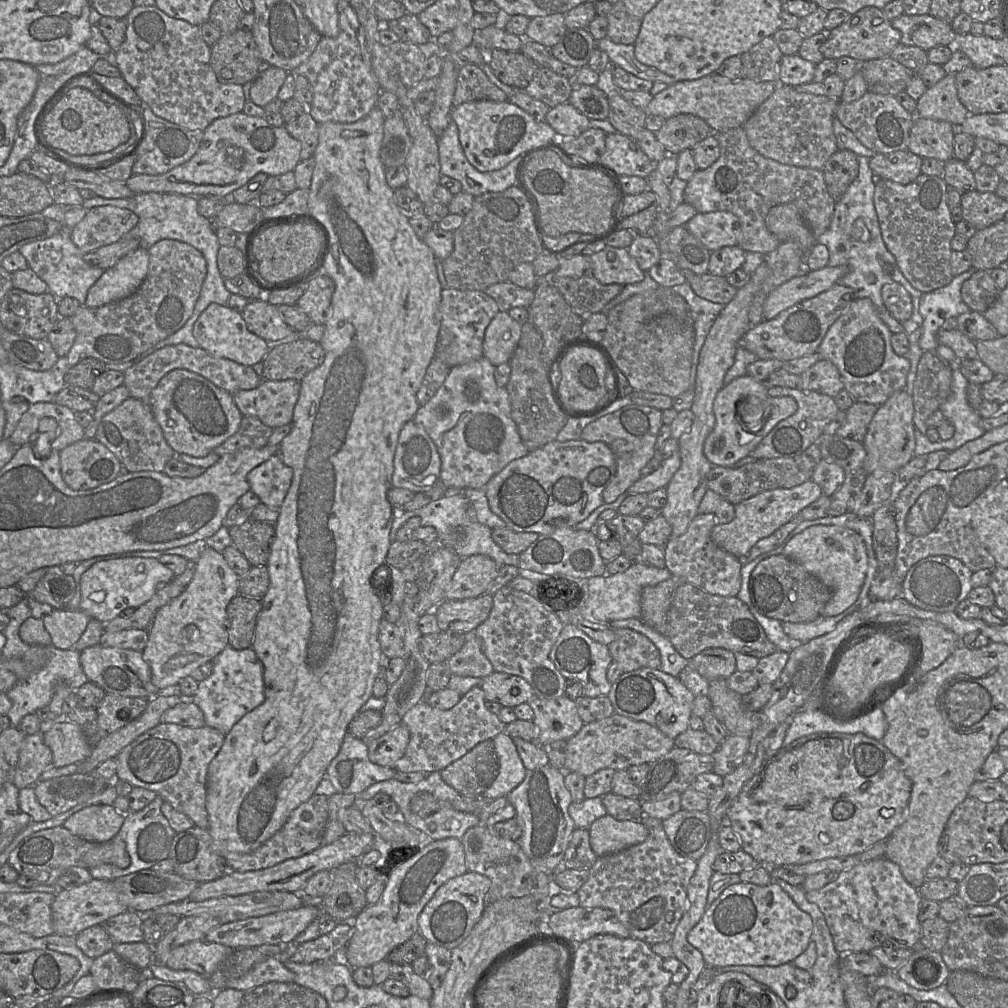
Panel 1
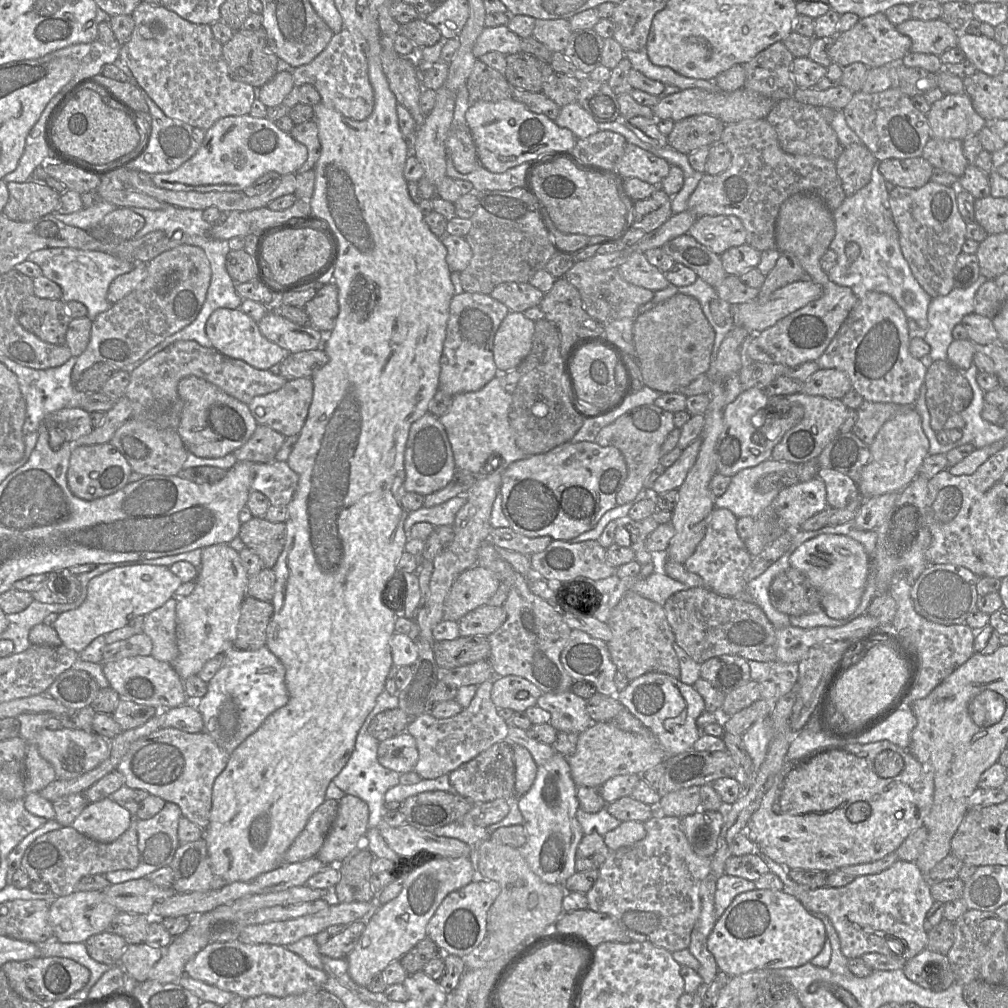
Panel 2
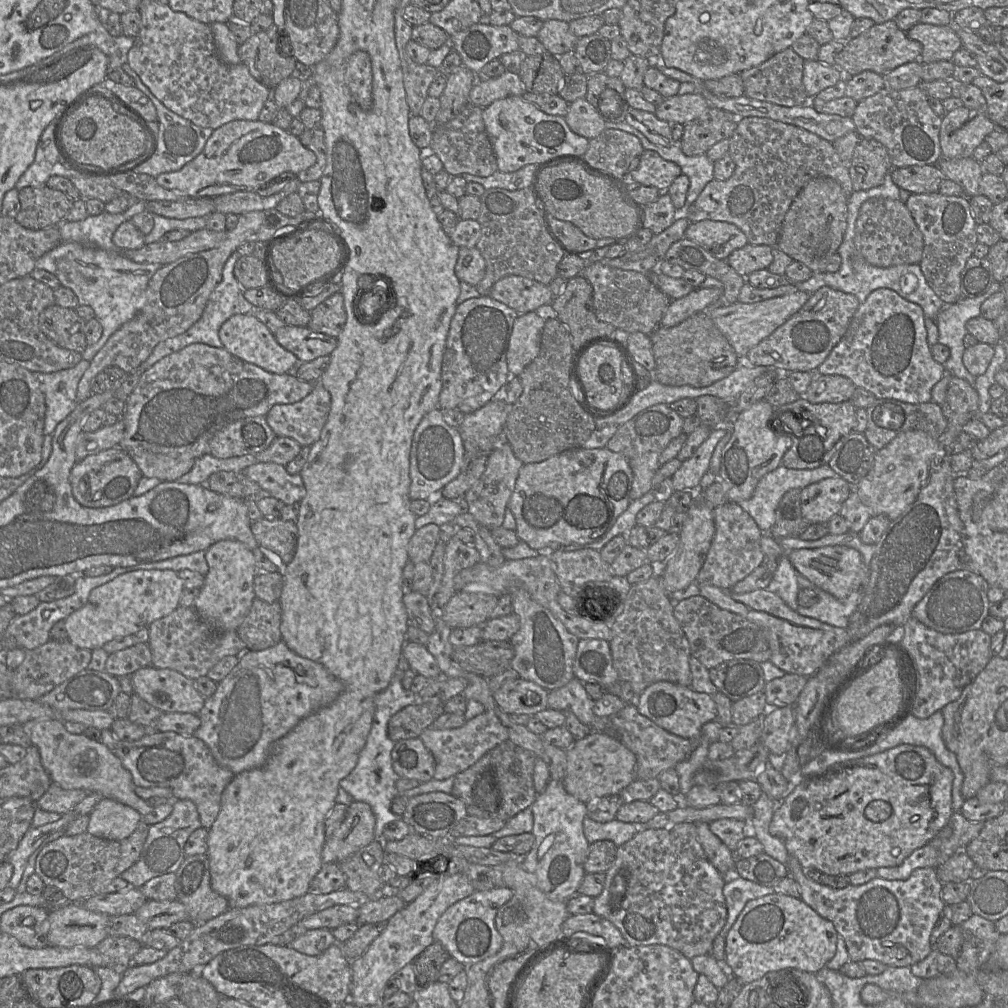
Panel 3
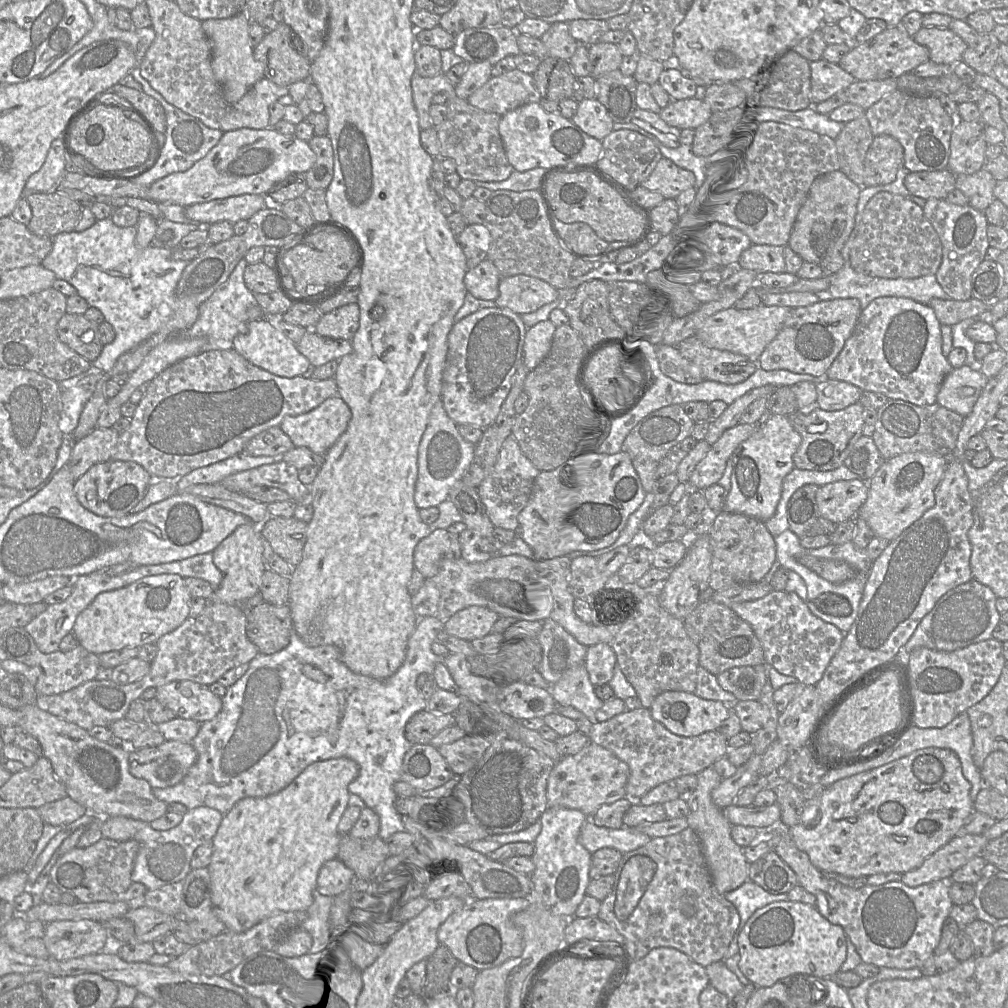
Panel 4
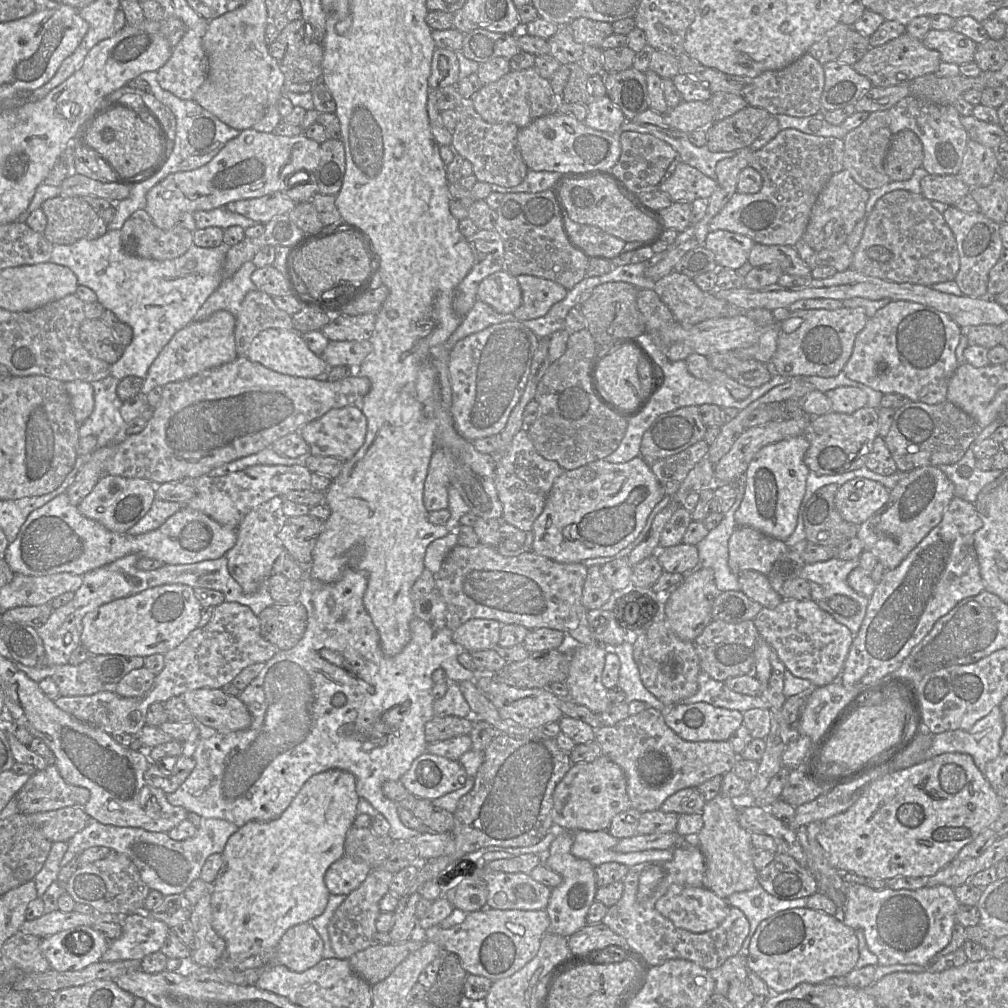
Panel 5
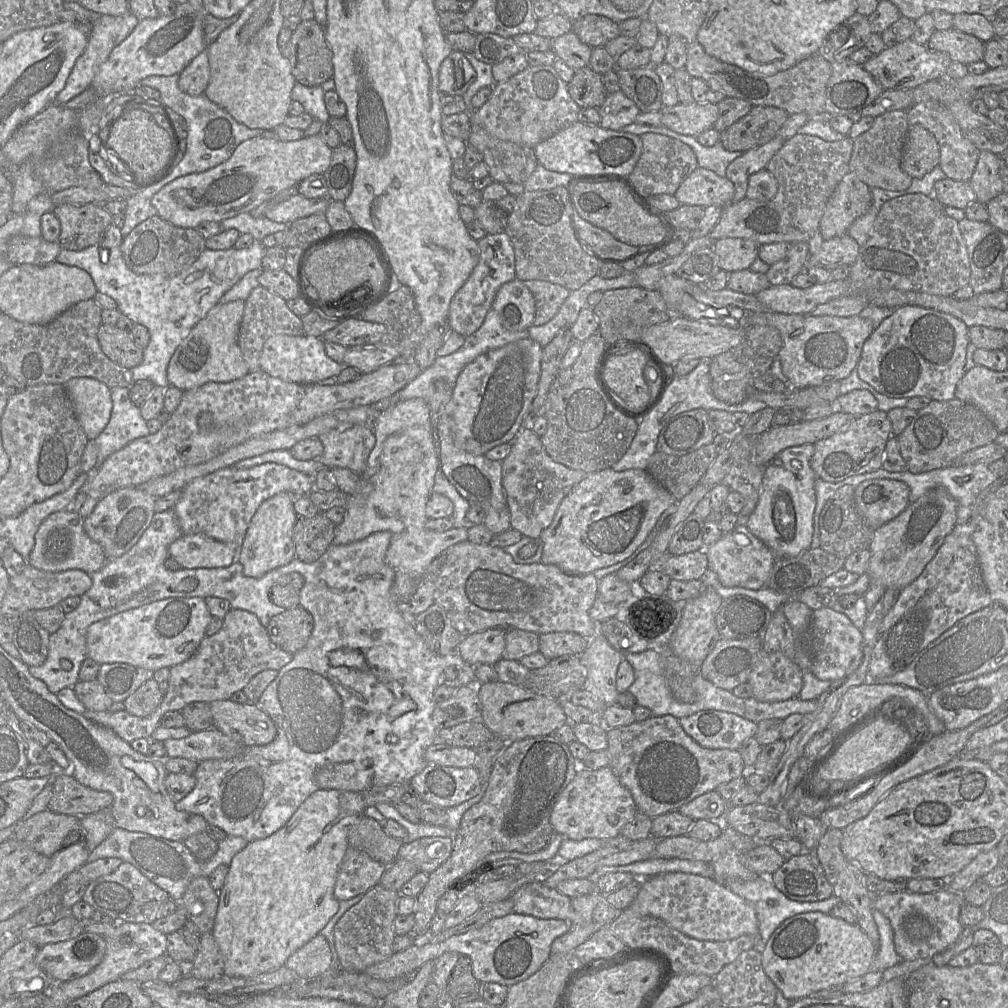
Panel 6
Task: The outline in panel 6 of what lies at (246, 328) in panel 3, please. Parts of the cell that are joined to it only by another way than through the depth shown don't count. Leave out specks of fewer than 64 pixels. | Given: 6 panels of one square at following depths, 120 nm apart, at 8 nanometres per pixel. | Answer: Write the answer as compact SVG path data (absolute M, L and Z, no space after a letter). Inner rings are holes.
M278 334L270 337L264 344L259 364L261 370L273 377L299 384L318 384L324 379L339 375L345 367L330 358L325 351L324 340L315 336L289 336Z

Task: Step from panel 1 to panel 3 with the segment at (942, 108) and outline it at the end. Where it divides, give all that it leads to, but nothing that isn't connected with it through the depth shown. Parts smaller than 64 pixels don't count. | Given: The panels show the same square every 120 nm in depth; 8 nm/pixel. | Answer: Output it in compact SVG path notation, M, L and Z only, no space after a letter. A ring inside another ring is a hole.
M965 106L945 112L939 134L942 158L971 157L975 148L996 127L986 114Z

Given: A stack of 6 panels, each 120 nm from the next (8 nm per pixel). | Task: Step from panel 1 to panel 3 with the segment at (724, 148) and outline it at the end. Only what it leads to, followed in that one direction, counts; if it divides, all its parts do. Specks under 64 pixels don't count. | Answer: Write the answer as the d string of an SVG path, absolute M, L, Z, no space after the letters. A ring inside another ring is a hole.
M755 116L738 118L736 129L729 138L728 152L735 163L733 174L726 180L714 178L709 181L693 204L681 211L681 215L690 223L702 220L730 222L744 232L750 244L776 246L784 216L809 180L830 177L840 183L848 197L853 192L848 168L840 160L833 143L792 124Z

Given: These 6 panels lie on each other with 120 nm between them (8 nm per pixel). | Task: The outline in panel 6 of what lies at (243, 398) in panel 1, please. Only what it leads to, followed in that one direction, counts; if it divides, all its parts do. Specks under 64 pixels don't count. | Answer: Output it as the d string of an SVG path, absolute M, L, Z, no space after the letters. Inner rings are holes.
M354 424L345 430L331 430L317 438L322 442L324 450L319 459L311 460L319 460L325 468L342 467L358 474L367 474L368 458L376 444L375 435L371 428Z

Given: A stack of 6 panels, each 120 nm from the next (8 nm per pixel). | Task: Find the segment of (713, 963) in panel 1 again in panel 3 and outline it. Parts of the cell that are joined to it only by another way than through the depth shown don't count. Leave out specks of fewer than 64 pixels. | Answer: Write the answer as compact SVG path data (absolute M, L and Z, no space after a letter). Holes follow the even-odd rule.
M773 893L750 900L746 903L725 939L724 960L733 975L743 983L760 979L766 973L786 968L816 973L826 967L837 950L839 934L833 923L821 917L801 898Z

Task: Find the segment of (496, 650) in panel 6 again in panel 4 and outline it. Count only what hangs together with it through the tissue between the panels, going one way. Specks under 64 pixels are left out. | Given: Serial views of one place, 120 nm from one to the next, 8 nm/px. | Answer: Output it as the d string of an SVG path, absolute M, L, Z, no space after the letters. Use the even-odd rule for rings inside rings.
M470 606L455 613L445 623L445 630L459 639L471 642L493 631L498 615L482 606Z

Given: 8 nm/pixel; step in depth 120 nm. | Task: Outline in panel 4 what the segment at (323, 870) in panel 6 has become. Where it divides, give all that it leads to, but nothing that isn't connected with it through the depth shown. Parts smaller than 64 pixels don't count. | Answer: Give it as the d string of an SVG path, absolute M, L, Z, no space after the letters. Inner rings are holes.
M350 758L317 761L307 766L280 792L261 798L243 798L223 815L212 839L213 852L208 869L212 909L227 930L241 933L274 914L308 910L314 901L321 866L337 858L342 837L338 824L349 806L348 786L358 774L359 765Z

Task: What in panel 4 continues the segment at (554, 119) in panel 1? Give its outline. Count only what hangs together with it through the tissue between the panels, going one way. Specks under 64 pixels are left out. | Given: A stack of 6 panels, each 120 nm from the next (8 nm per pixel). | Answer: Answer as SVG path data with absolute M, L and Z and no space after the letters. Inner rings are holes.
M583 99L571 121L585 134L599 141L613 131L614 122L596 99Z

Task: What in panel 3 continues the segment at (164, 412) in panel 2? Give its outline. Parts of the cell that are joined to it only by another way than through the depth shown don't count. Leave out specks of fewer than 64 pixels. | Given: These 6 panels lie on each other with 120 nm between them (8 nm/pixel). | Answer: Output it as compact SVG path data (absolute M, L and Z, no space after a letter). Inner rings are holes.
M194 343L174 352L145 370L137 386L125 401L124 436L119 448L124 452L148 451L180 459L197 459L209 452L209 442L225 425L233 421L266 416L276 404L292 404L305 398L315 383L305 382L293 374L275 374L243 361L226 349Z

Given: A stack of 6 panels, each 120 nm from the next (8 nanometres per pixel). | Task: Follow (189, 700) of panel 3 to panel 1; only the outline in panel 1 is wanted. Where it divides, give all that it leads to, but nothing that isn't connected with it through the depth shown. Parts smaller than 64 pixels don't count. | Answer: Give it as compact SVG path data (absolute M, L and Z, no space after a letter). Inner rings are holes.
M101 644L85 648L80 652L80 663L89 682L101 687L106 694L136 697L145 700L161 692L152 683L152 671L143 659L142 652L131 649L104 647Z

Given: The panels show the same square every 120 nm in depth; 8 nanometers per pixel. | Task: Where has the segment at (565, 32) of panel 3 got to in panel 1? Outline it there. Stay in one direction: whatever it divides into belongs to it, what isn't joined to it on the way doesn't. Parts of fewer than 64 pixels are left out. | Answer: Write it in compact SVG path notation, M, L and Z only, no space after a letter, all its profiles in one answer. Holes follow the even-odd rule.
M564 14L538 16L530 19L523 37L550 49L564 37L566 29Z

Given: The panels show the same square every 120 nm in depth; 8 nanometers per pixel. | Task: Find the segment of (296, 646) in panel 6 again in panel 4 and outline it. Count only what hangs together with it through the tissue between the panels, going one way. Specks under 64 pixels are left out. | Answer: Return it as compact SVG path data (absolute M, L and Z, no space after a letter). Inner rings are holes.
M262 602L246 611L246 635L261 654L284 649L293 631L291 609Z

